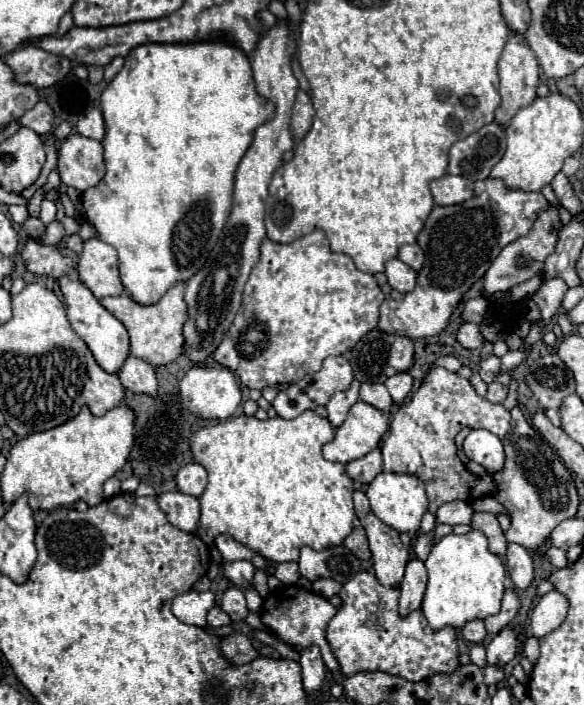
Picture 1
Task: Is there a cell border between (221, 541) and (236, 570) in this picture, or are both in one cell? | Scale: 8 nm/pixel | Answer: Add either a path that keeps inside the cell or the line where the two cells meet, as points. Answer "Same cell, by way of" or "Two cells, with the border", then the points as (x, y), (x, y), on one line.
Two cells, with the border (222, 561), (248, 560), (252, 561), (254, 567), (257, 568)

